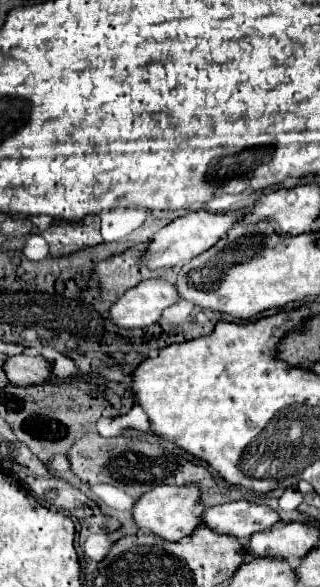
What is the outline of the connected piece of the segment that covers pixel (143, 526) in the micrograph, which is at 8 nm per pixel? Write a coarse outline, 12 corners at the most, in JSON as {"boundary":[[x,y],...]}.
{"boundary":[[156,486],[134,522],[176,542],[200,524],[196,486]]}

